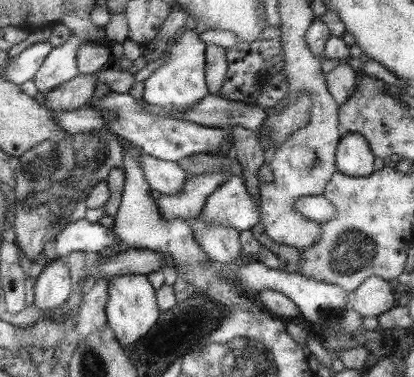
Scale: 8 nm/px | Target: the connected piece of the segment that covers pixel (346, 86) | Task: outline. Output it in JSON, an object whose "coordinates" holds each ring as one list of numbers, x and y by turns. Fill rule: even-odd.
{"coordinates":[[335,62,325,70,325,85,328,94,335,99,338,105,346,103,348,96,354,94,357,75,345,62]]}

